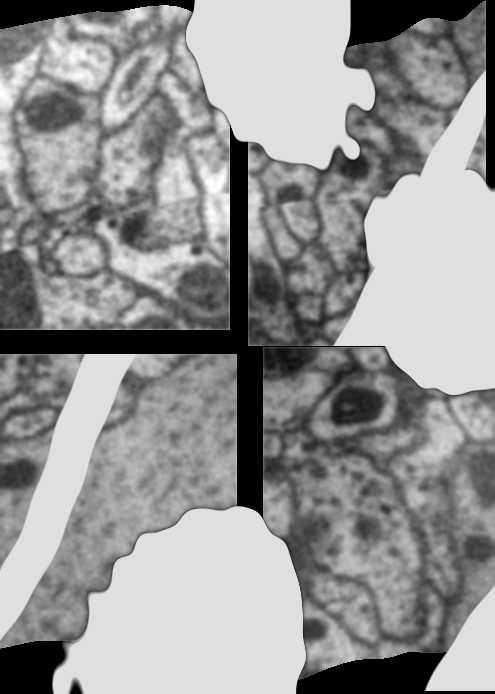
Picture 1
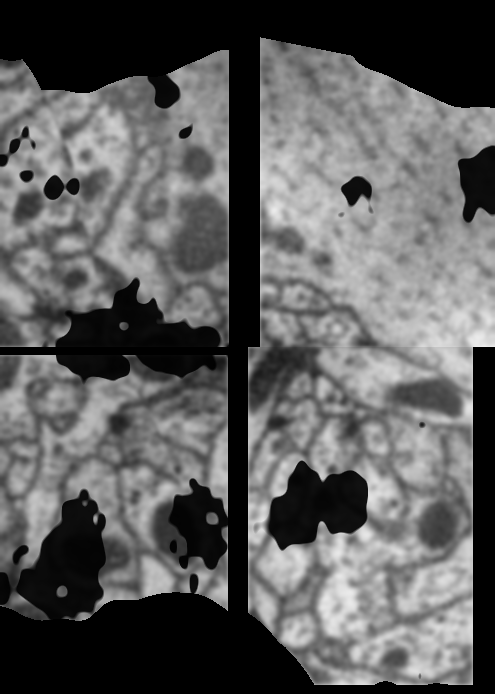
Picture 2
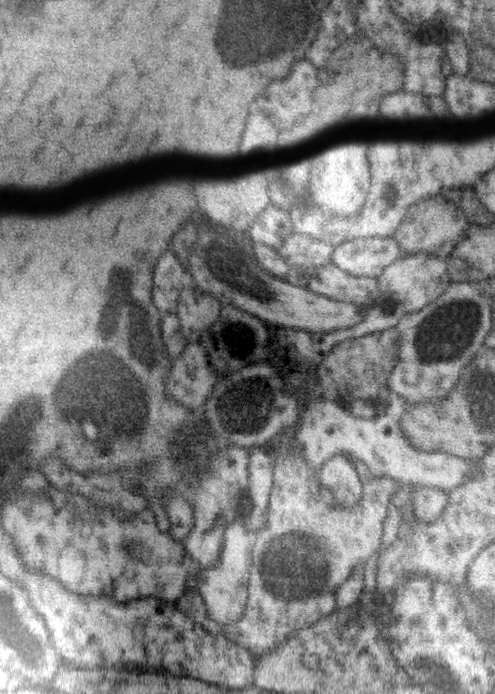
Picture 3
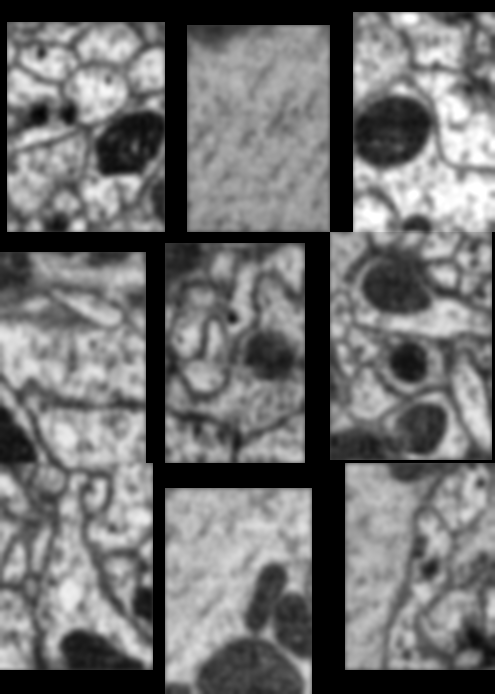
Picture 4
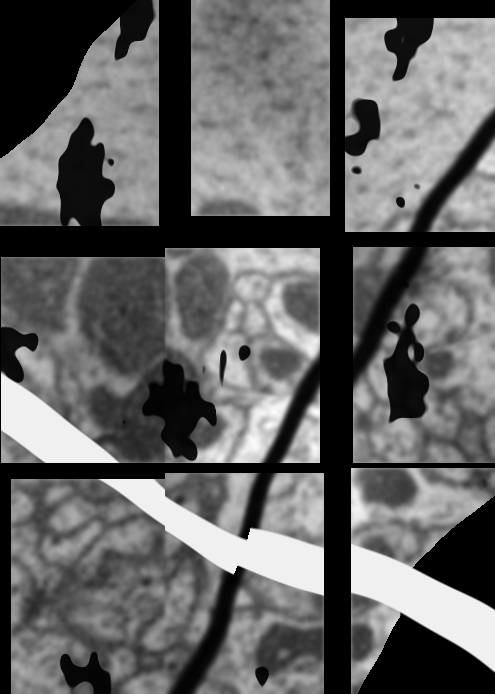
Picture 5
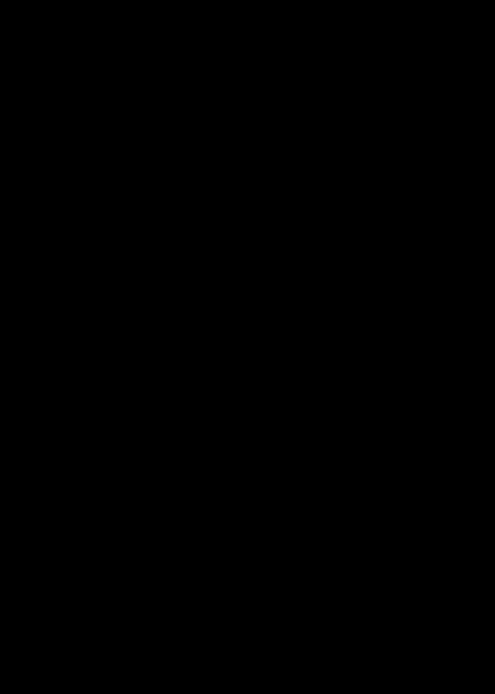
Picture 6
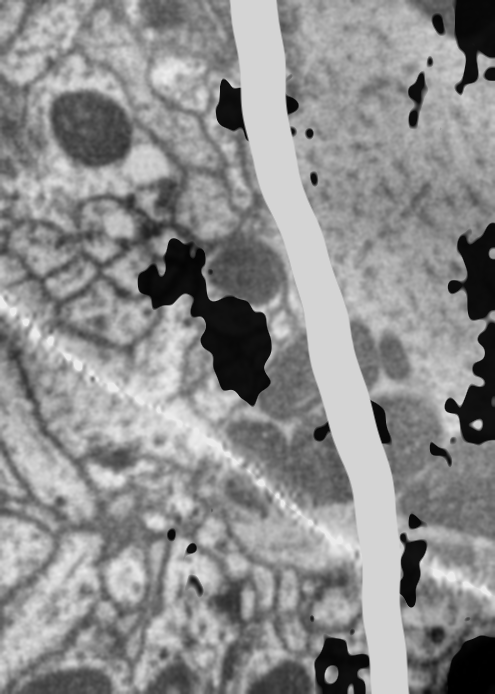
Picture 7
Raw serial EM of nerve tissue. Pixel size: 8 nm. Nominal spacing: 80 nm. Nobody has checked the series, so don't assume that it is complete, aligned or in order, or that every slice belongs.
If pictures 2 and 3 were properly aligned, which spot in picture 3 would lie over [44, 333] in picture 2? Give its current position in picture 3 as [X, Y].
[261, 506]

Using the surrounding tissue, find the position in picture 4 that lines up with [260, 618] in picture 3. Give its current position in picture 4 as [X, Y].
[236, 403]

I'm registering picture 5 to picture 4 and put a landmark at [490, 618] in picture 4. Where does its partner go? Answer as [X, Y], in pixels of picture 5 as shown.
[448, 255]

